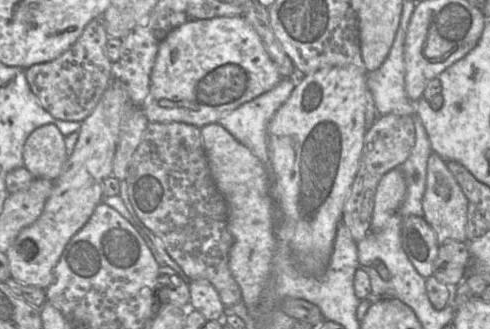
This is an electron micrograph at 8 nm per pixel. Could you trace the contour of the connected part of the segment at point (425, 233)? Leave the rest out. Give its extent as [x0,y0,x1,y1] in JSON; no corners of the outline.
[401,217,440,278]

